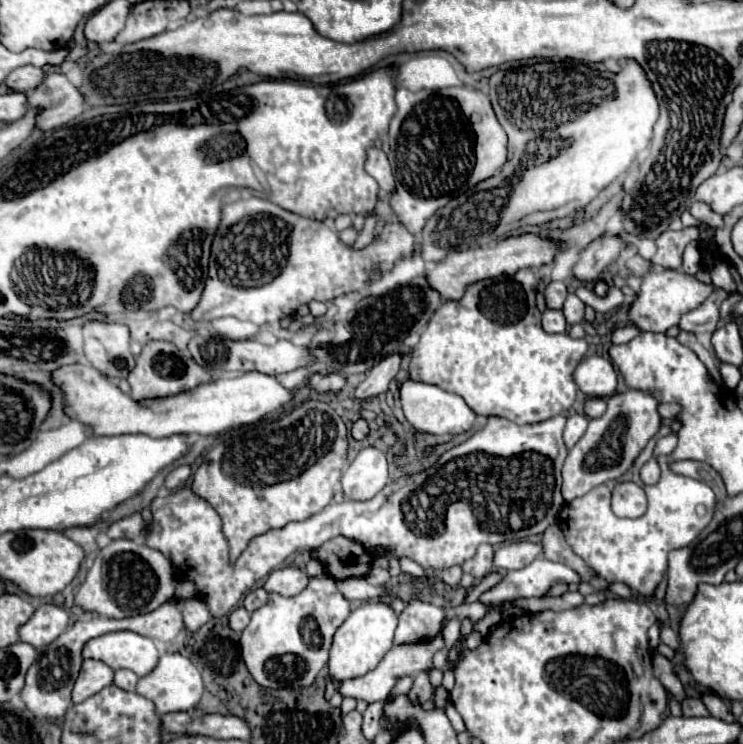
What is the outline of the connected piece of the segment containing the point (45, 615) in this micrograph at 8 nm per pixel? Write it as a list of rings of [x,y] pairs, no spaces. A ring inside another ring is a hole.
[[[41,604],[35,610],[35,616],[19,630],[21,642],[31,644],[33,648],[41,648],[51,644],[59,634],[65,632],[69,622],[69,614],[55,604]]]

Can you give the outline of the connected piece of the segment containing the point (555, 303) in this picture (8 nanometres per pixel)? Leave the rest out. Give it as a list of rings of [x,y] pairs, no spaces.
[[[551,282],[545,288],[545,300],[547,300],[547,308],[563,308],[563,302],[567,298],[567,286],[563,282]]]

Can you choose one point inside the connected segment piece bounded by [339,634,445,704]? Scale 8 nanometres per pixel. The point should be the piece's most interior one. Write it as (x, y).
(407, 660)

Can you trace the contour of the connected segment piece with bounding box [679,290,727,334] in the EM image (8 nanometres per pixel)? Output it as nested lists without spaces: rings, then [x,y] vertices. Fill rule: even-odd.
[[[719,290],[719,292],[715,292],[715,296],[711,296],[711,300],[707,300],[707,304],[703,304],[703,308],[697,308],[695,312],[687,312],[687,316],[683,316],[679,322],[681,330],[693,332],[693,334],[715,332],[717,324],[721,320],[719,306],[725,300],[725,296],[727,296],[727,292]]]

